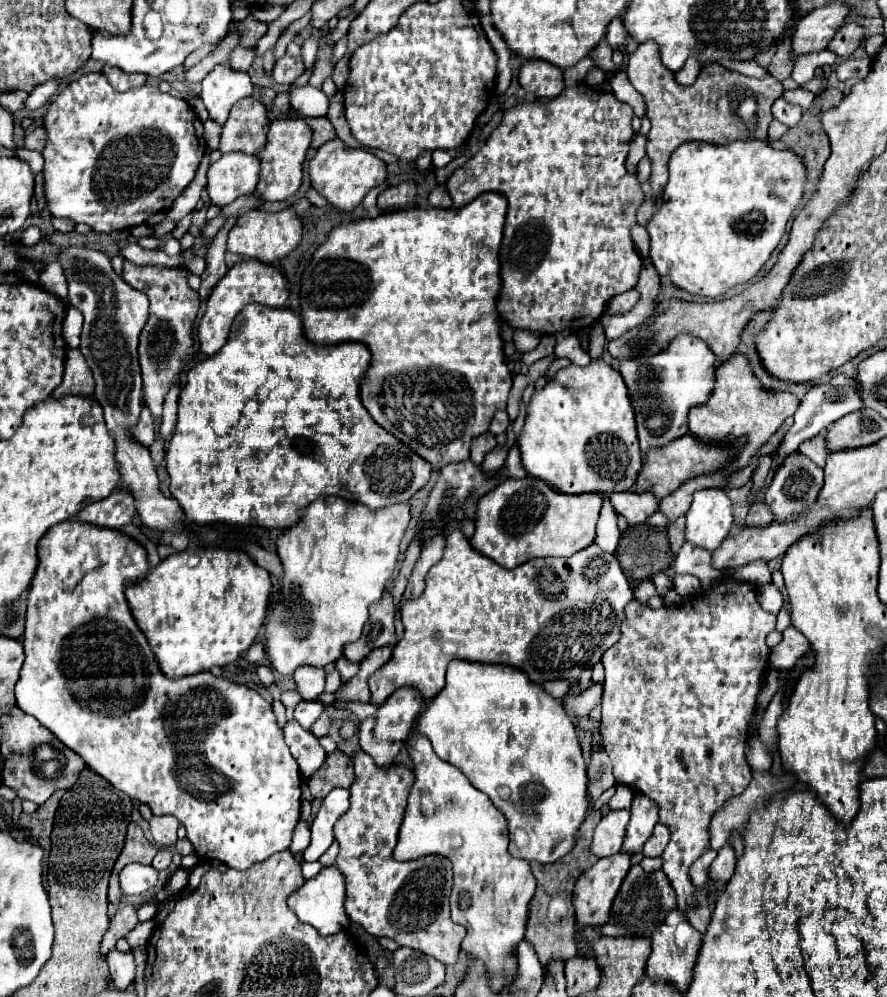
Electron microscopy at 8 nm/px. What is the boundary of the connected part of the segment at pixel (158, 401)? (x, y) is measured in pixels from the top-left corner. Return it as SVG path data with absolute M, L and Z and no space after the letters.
M125 260L123 266L123 280L135 290L145 292L151 302L149 320L139 336L139 366L143 374L143 406L149 408L155 418L161 416L163 402L171 386L177 384L177 380L197 356L193 324L199 312L199 294L189 286L187 276L189 270L185 266L137 266L129 260Z

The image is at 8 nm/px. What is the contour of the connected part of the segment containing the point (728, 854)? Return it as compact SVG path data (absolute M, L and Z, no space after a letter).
M723 846L719 850L719 856L715 858L715 862L711 864L711 876L717 884L727 884L727 880L733 876L735 870L735 848L733 846Z

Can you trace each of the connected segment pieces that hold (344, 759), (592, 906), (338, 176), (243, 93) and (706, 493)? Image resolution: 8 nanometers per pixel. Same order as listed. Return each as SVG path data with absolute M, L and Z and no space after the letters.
M335 750L327 754L323 766L309 778L309 790L313 798L325 798L329 790L337 786L349 788L353 780L355 772L351 756L347 756L343 750Z
M617 852L615 856L607 856L607 858L599 858L599 862L589 868L585 874L581 874L577 886L575 886L575 894L573 894L573 904L577 910L577 928L581 926L601 926L607 922L609 910L611 910L611 902L625 878L625 874L631 868L631 856L627 852Z
M333 138L317 150L315 158L309 162L309 174L313 188L335 208L353 210L363 202L369 190L381 186L387 180L387 166L375 154L361 148L349 148L343 140Z
M215 66L203 78L201 98L209 110L209 116L223 124L231 108L241 100L253 94L253 84L247 72L233 70L229 66Z
M699 490L687 510L685 540L705 548L717 550L727 538L733 524L733 506L721 490Z

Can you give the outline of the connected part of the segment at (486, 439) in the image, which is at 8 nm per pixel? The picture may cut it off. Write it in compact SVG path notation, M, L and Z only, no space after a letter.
M491 432L475 438L475 440L473 440L473 446L471 446L471 460L473 460L475 464L481 464L481 462L483 462L483 456L485 456L489 450L493 450L495 446L497 446L497 442L495 442L495 436L493 436Z

